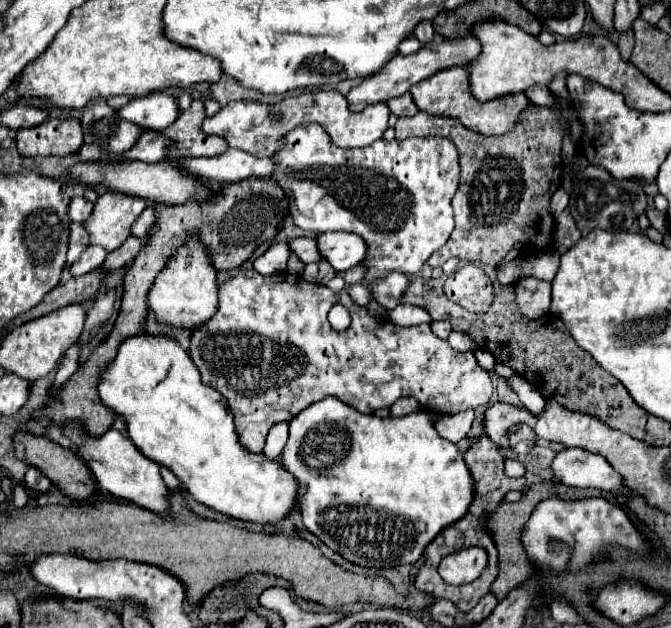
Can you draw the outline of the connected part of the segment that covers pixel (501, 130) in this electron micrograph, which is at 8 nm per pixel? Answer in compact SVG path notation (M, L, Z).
M453 67L445 69L441 73L435 73L433 77L417 83L411 89L413 101L419 107L419 111L425 111L429 115L447 115L447 117L459 117L465 127L481 133L481 135L505 135L517 125L521 113L529 107L529 99L525 93L517 93L515 97L499 97L497 101L481 103L473 97L469 87L469 71L467 67Z

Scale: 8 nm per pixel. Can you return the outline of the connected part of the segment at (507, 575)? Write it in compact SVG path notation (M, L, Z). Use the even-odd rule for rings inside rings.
M549 481L545 483L539 483L539 485L531 485L529 491L525 493L525 497L521 497L521 501L517 503L507 503L503 501L497 511L493 513L493 517L489 519L489 531L493 533L493 541L497 545L497 551L499 551L499 577L495 579L493 583L493 593L497 595L497 599L501 601L513 587L521 585L525 579L529 579L533 575L533 565L527 561L523 549L521 549L521 543L519 543L519 535L521 535L521 529L525 525L525 521L529 519L531 511L535 509L535 505L547 497L551 497L553 493L559 493L563 499L585 499L585 497L607 497L607 499L613 499L609 497L609 493L605 491L599 491L599 489L577 489L577 487L553 487Z

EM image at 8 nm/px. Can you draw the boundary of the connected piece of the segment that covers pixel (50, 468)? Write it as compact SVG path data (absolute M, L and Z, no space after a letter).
M19 431L19 435L13 437L13 447L15 447L15 453L21 461L41 469L71 499L87 499L89 495L93 495L95 481L93 481L87 465L81 463L81 459L71 449L65 449L65 447L61 447L61 445L41 437L41 435L31 435L25 431Z

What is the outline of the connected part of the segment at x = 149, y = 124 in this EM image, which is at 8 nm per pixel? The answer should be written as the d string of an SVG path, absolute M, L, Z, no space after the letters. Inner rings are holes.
M153 93L149 97L131 99L121 111L117 111L117 115L143 129L163 131L177 121L179 107L175 97L167 93Z

